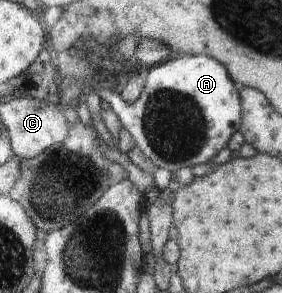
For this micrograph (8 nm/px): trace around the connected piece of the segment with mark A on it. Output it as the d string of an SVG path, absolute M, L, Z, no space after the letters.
M182 55L182 56L172 56L169 60L158 63L157 65L150 66L149 73L145 82L145 87L142 90L141 96L133 102L133 104L127 104L122 98L119 91L112 91L107 88L102 88L100 83L93 81L87 82L90 84L90 90L94 90L101 100L109 103L111 110L117 114L117 117L121 121L122 126L127 129L127 132L131 134L135 144L139 147L139 150L149 158L155 164L156 167L165 168L165 170L170 170L171 172L177 172L180 168L193 167L196 164L205 164L209 162L219 150L223 150L229 142L229 138L235 134L240 128L240 124L243 122L241 120L241 113L243 112L243 101L239 100L239 92L235 88L235 84L231 82L229 78L230 73L225 65L222 65L220 61L215 60L209 56L205 55Z

